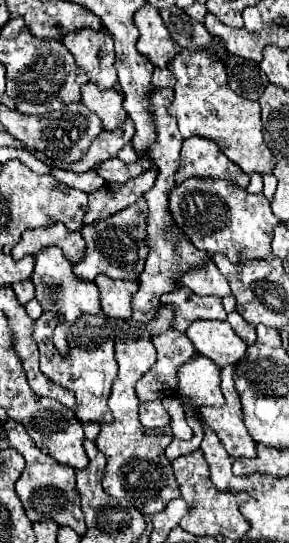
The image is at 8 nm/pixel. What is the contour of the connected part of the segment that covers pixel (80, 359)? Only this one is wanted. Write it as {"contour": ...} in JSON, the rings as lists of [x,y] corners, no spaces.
{"contour":[[[100,312],[98,316],[94,314],[82,314],[78,318],[76,324],[72,324],[72,330],[68,332],[68,358],[56,354],[56,348],[52,346],[52,330],[56,326],[56,314],[42,314],[36,324],[34,324],[34,340],[38,342],[40,348],[40,370],[56,384],[74,390],[76,394],[76,418],[84,424],[84,422],[112,422],[112,412],[108,408],[108,396],[112,390],[112,382],[116,380],[118,374],[118,364],[114,358],[114,340],[116,340],[116,332],[112,330],[112,326],[108,326],[108,316],[104,312]]]}

